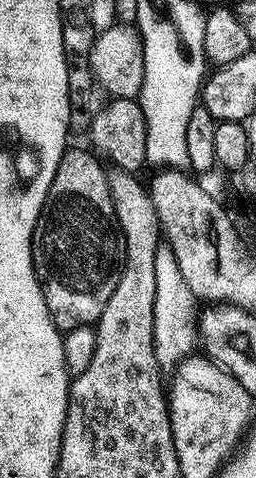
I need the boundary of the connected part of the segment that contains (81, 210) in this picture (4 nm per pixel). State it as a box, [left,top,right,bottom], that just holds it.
[32,147,126,331]

